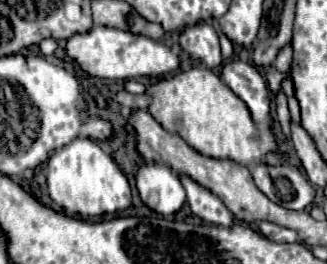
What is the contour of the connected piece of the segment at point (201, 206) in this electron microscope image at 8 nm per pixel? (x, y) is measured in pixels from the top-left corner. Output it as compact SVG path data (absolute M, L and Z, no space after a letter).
M180 175L180 181L186 189L188 205L194 215L214 225L224 225L224 227L232 225L232 219L234 219L232 213L228 211L228 207L224 207L224 203L212 191L208 191L204 185L196 183L188 175Z

